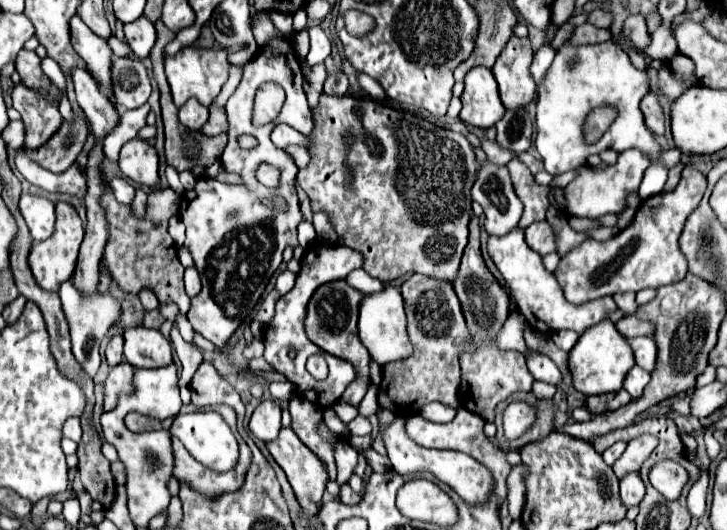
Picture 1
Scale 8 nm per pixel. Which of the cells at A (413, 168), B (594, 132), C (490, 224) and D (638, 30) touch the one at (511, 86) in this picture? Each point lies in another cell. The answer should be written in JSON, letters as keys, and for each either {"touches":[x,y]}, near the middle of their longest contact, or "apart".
{"A":"apart","B":"apart","C":"apart","D":"apart"}

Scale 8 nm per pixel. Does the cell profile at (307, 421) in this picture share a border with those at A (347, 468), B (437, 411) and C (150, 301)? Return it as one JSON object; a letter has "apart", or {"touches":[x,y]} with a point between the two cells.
{"A":{"touches":[334,464]},"B":"apart","C":"apart"}

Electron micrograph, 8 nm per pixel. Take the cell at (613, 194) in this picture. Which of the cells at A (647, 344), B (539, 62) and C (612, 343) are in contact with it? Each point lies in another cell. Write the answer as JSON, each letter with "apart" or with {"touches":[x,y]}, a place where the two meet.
{"A":"apart","B":"apart","C":"apart"}

